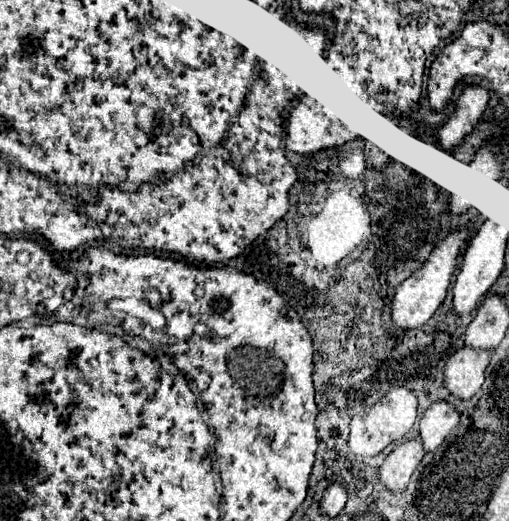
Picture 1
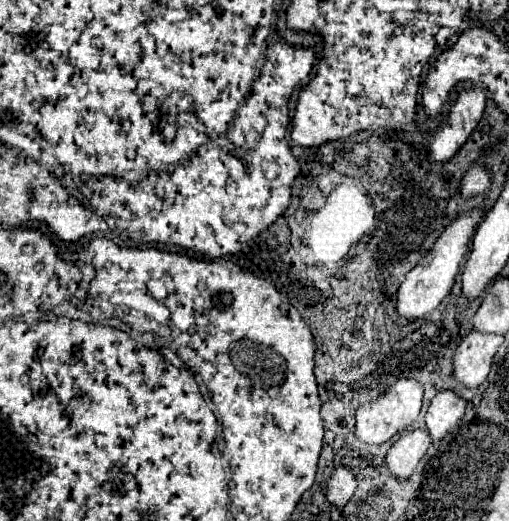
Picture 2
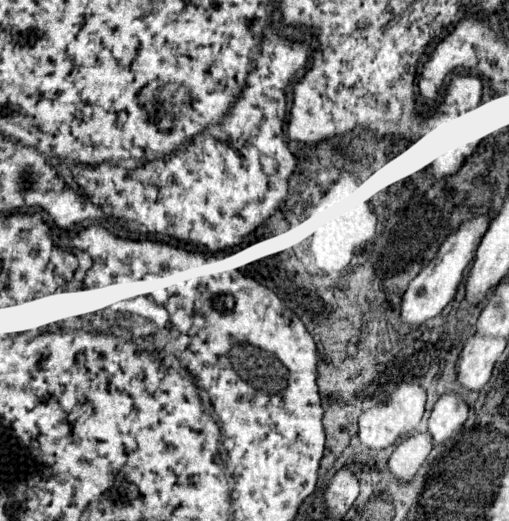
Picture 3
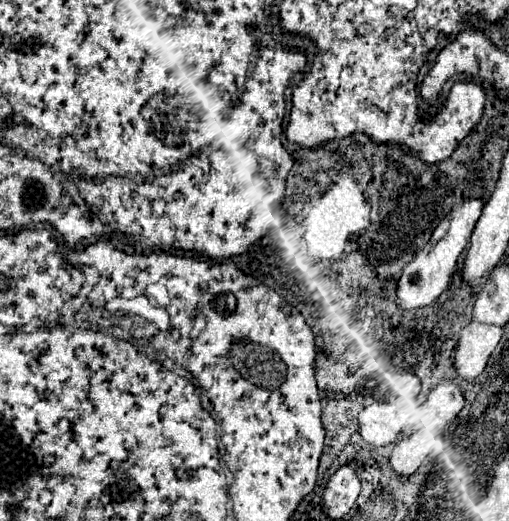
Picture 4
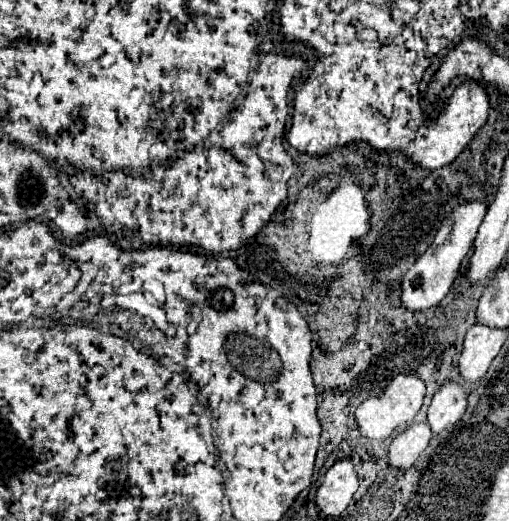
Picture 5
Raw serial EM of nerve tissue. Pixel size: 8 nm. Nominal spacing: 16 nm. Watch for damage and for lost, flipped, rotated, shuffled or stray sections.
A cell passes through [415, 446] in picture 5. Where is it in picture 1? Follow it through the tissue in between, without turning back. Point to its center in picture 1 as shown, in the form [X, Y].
[403, 462]

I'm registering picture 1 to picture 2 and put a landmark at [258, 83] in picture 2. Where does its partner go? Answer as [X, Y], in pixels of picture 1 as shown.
[249, 96]

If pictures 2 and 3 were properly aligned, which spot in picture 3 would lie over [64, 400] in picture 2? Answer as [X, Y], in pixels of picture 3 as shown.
[67, 407]

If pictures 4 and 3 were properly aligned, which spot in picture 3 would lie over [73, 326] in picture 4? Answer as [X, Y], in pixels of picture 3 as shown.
[73, 331]

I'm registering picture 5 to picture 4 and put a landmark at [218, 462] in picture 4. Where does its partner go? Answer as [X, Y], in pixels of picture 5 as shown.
[215, 458]

